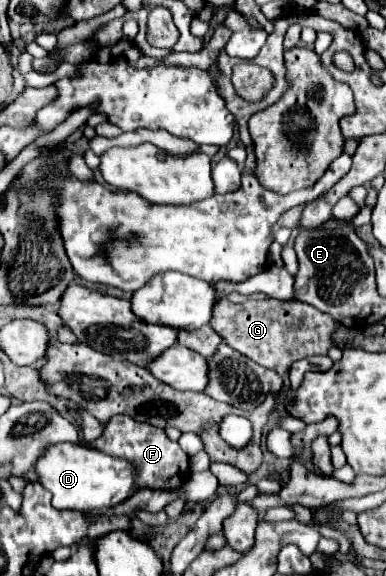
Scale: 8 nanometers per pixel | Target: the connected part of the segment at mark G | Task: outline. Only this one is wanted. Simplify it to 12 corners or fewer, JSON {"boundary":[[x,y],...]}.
{"boundary":[[215,301],[229,347],[281,375],[337,323],[293,301]]}

